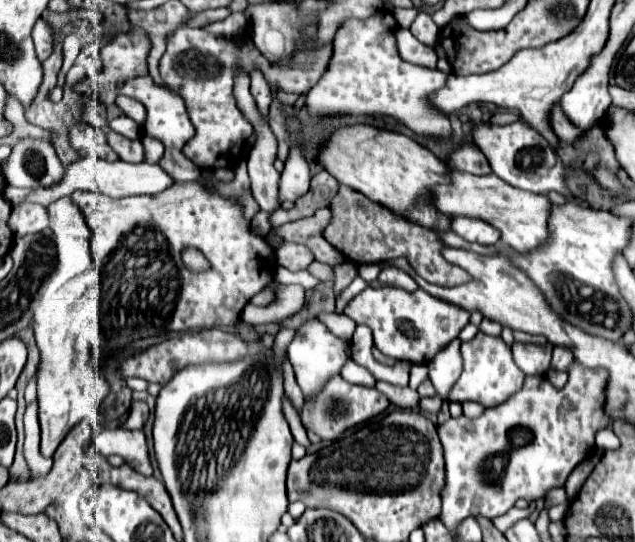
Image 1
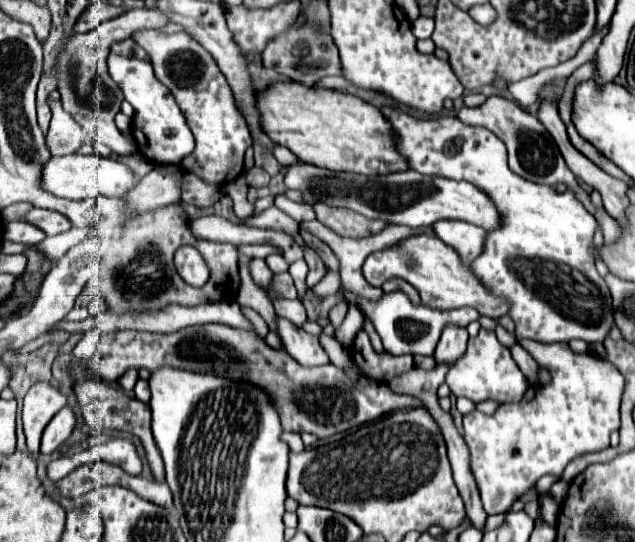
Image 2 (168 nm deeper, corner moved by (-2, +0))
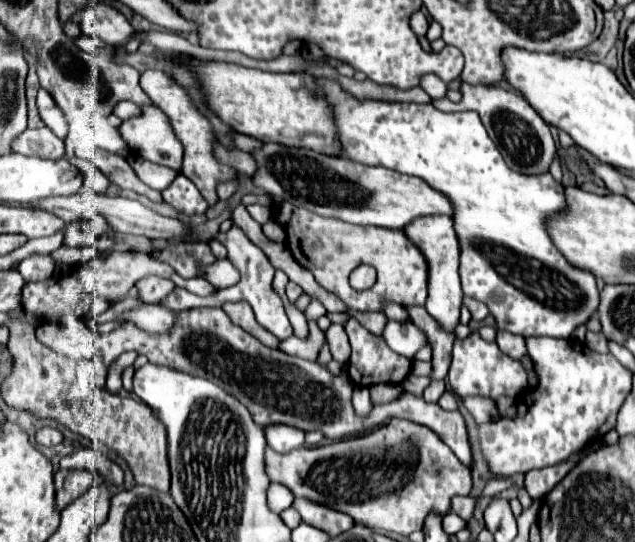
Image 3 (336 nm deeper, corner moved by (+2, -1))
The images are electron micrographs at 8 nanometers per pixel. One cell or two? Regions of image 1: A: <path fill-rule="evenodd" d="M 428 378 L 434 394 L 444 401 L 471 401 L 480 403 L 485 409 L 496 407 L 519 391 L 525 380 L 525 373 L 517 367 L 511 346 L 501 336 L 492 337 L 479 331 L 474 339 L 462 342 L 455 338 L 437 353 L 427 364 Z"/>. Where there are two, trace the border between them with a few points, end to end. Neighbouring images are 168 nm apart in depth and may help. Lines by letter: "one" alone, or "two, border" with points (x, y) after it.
A: two, border (461, 341), (459, 345), (461, 372), (448, 393), (448, 399)

